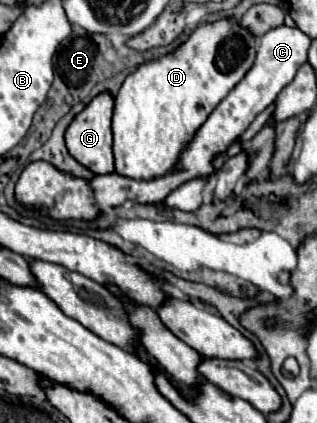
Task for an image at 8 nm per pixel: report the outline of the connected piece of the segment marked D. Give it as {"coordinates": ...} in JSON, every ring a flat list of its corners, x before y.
{"coordinates":[[221,17,213,23,199,25,173,53,165,53,151,61,145,61,137,67,135,73,127,75,121,89,117,91,113,113,115,171,131,179,149,179,169,173,169,169,179,159,179,151,189,143,193,133,205,123,209,113,245,77,245,73,255,63,257,39,259,37,243,29,237,19]]}

